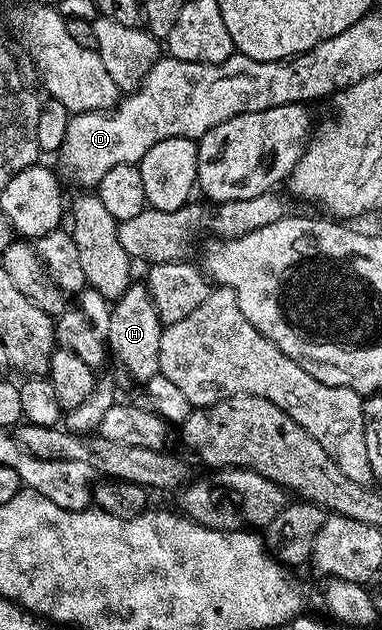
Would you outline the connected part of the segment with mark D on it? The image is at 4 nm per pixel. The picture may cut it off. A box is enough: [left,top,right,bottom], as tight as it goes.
[60,43,327,189]

